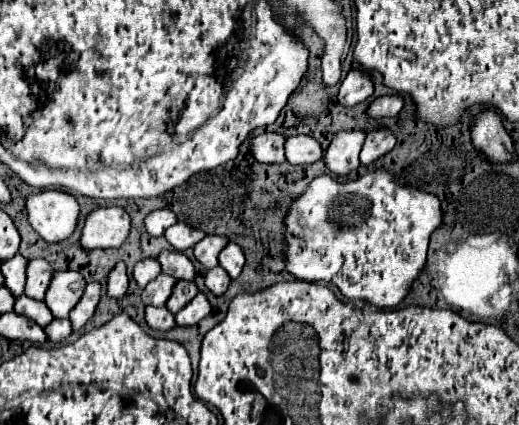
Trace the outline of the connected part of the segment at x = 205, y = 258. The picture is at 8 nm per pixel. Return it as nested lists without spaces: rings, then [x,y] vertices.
[[[204,236],[196,246],[194,246],[194,258],[206,268],[218,266],[218,252],[228,244],[228,238],[222,236]]]

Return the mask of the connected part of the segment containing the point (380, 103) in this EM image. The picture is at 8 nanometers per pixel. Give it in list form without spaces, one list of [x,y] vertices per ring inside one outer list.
[[[392,94],[392,96],[380,96],[376,98],[370,108],[368,108],[368,116],[372,118],[386,118],[386,116],[396,116],[404,106],[404,98],[398,96],[398,94]]]

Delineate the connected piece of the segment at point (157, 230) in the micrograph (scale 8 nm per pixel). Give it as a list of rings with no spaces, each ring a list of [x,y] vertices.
[[[162,208],[162,210],[154,210],[144,218],[144,228],[150,236],[162,236],[166,232],[166,228],[170,228],[172,224],[176,224],[176,216],[170,208]]]

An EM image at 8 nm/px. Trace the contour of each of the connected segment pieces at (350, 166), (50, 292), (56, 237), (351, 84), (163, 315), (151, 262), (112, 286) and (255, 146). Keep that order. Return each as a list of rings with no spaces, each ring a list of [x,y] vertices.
[[[342,130],[338,132],[326,154],[324,154],[324,160],[326,160],[326,166],[334,172],[334,174],[348,174],[352,172],[354,168],[360,166],[360,160],[358,160],[358,154],[362,150],[362,144],[364,144],[364,138],[366,134],[360,132],[360,130]]]
[[[54,272],[54,278],[46,290],[44,304],[54,314],[54,318],[68,318],[70,310],[80,300],[84,286],[86,282],[78,272]]]
[[[44,190],[24,196],[30,226],[46,240],[60,242],[68,238],[80,214],[80,206],[74,196],[62,190]]]
[[[350,70],[346,78],[342,80],[340,92],[338,92],[338,102],[344,106],[356,106],[370,98],[374,92],[374,84],[368,72],[362,70]]]
[[[146,306],[144,318],[146,318],[146,324],[150,328],[154,328],[154,330],[164,330],[166,332],[166,330],[170,330],[170,328],[176,326],[174,324],[174,314],[166,306],[162,306],[162,308]]]
[[[146,258],[146,260],[140,260],[134,270],[132,270],[132,278],[136,280],[136,284],[140,288],[144,288],[148,282],[152,282],[156,276],[160,274],[160,264],[158,260],[154,258]]]
[[[118,262],[108,278],[106,278],[106,294],[110,298],[122,298],[128,290],[128,274],[126,274],[126,264],[124,262]]]
[[[264,132],[264,134],[256,134],[250,144],[248,144],[248,152],[254,160],[262,162],[262,164],[280,164],[284,162],[284,136],[274,134],[274,132]]]

